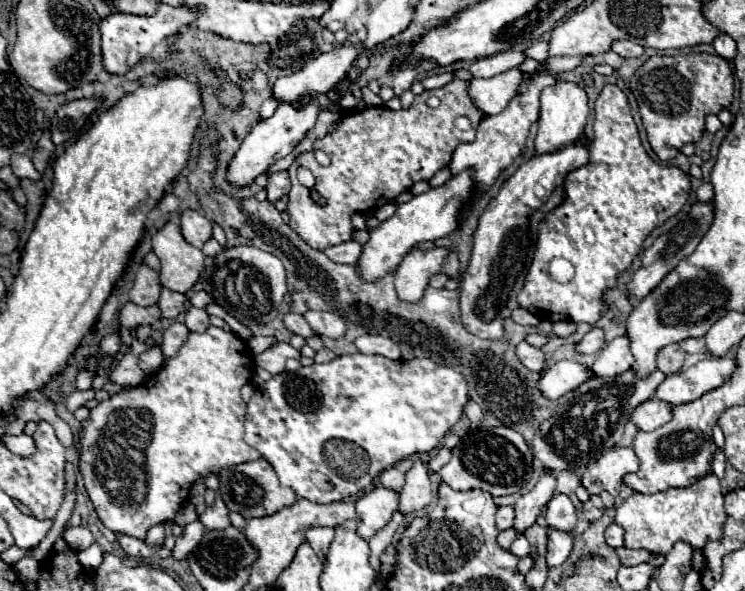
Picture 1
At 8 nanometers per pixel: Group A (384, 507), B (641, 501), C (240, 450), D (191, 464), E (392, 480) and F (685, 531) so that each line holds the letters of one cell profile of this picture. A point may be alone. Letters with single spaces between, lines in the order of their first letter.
A
B F
C D
E

